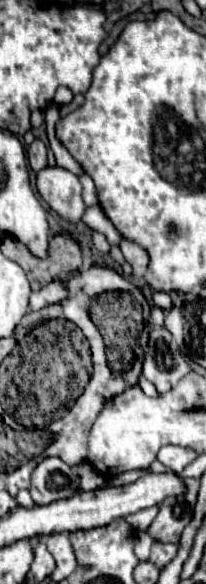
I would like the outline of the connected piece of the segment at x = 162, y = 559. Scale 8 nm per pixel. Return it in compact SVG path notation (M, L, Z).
M153 542L153 548L151 548L151 558L149 562L153 562L155 566L163 568L167 562L171 562L177 554L177 544L161 544L161 542Z

